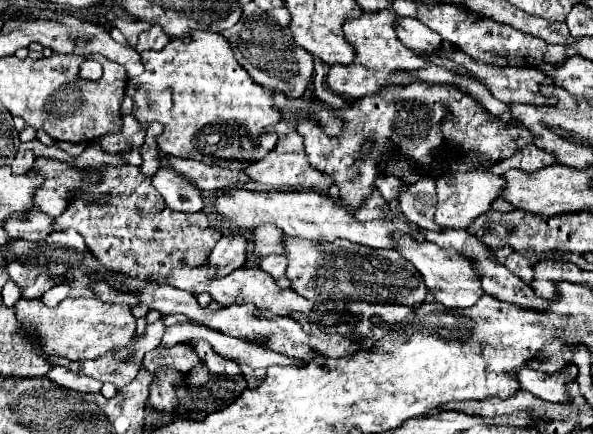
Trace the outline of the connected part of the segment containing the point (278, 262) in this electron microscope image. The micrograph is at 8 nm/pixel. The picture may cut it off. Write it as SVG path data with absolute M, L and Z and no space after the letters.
M264 256L260 262L260 268L264 272L268 272L278 282L278 286L290 288L290 280L286 276L286 266L288 266L286 256Z

